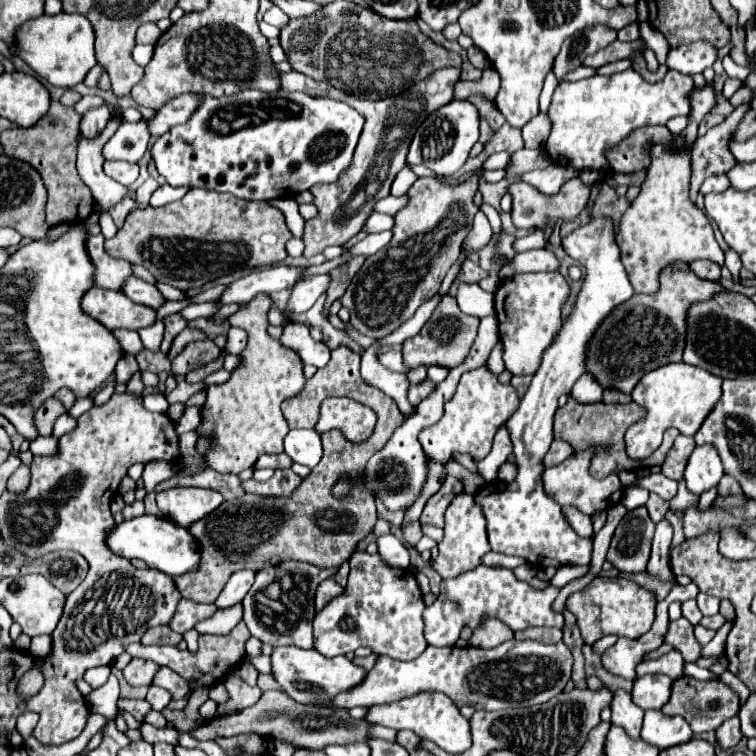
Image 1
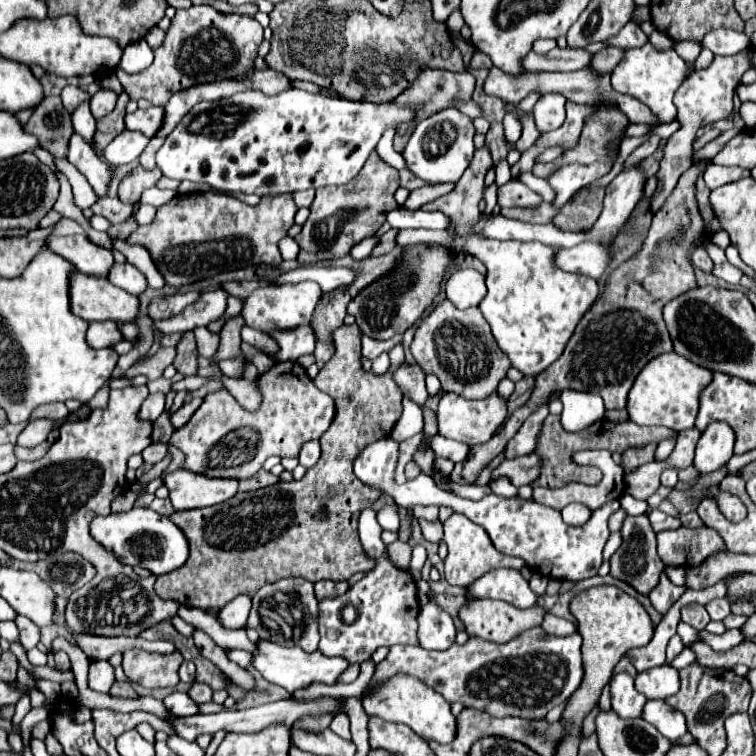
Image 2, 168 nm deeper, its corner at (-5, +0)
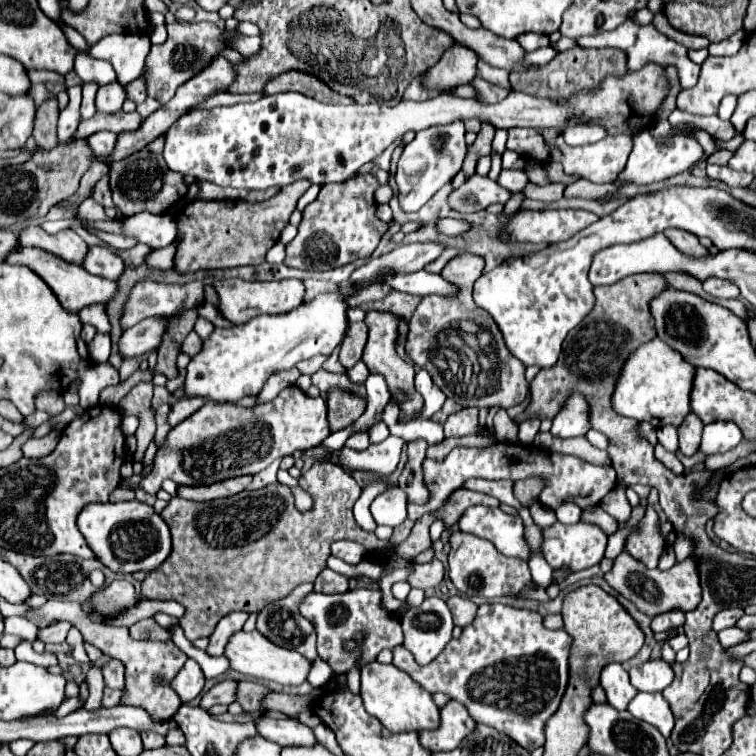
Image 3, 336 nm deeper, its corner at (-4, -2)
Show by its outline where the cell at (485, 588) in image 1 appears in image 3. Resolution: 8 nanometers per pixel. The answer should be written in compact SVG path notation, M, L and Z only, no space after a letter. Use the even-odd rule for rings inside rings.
M426 597L414 611L408 611L400 619L404 629L404 647L412 651L420 665L426 665L444 651L452 639L452 613L440 597Z

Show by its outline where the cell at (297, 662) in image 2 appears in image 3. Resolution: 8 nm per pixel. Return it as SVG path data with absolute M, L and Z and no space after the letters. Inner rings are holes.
M252 631L252 633L236 633L228 645L226 645L226 657L230 659L230 667L238 673L250 675L250 677L258 677L258 679L268 679L280 685L302 685L312 669L312 663L302 657L300 653L296 653L294 649L284 649L274 645L272 641L268 641L262 633Z

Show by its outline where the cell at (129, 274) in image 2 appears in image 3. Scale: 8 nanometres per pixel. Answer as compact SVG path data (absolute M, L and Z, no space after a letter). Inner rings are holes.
M90 247L88 255L84 259L84 269L90 271L92 275L100 275L104 279L118 281L120 279L120 273L124 273L126 265L108 247Z

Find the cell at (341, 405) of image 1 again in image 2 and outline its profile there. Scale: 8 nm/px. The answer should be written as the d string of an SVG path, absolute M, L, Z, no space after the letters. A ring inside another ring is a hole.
M277 363L269 373L259 377L259 389L263 393L261 409L255 413L245 411L233 399L229 391L209 393L203 399L203 405L193 413L189 423L177 429L169 443L179 447L185 453L183 469L205 475L205 477L221 477L221 479L247 479L253 477L265 463L267 457L297 457L303 443L311 439L319 439L333 421L333 399L327 393L319 391L313 381L307 377L305 369L299 363Z

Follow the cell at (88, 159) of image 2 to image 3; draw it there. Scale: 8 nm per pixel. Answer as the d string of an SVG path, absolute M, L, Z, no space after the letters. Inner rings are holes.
M76 85L76 87L68 87L68 105L60 111L60 119L58 119L58 141L60 143L72 143L74 141L74 133L80 125L80 93L82 93L82 87Z

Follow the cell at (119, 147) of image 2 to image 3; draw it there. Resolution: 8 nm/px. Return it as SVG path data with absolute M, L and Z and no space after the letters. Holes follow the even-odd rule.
M98 131L88 137L88 145L98 157L112 157L112 149L116 147L116 133L110 131Z

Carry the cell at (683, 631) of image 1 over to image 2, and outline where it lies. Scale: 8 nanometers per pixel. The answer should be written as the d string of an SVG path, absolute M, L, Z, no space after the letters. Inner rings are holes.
M729 629L723 635L709 635L707 631L701 631L701 635L703 635L703 641L709 643L715 651L727 651L745 641L745 635L741 629Z

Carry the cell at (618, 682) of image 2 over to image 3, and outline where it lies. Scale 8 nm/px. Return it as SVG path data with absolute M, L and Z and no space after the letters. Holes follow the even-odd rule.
M612 663L604 667L600 685L608 695L608 703L618 711L624 711L628 707L628 701L632 701L632 697L636 697L638 693L630 683L628 671L620 663Z

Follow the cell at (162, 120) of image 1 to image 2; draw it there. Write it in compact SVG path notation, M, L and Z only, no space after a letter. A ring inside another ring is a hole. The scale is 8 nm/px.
M149 107L149 109L137 109L135 113L125 115L125 129L129 131L141 131L149 139L155 137L157 129L161 127L161 115L163 107Z

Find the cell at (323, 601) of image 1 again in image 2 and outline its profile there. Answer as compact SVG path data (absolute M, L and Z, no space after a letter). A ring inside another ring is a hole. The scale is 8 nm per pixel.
M323 579L323 581L315 583L315 595L317 595L317 599L337 597L337 595L345 593L347 589L349 589L347 581L329 581L329 579Z

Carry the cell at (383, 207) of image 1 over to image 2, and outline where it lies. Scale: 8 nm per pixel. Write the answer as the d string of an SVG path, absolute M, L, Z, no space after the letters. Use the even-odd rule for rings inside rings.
M443 183L443 185L425 185L421 189L415 189L409 193L409 199L405 201L405 207L407 209L419 209L423 207L425 203L433 201L435 197L441 197L441 195L447 195L451 189L455 187L455 183Z

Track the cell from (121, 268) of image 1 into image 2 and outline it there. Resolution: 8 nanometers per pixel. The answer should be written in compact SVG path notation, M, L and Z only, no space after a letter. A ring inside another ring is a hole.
M51 235L45 239L45 249L73 263L73 267L85 275L107 277L109 267L113 265L111 251L97 247L83 235L71 235L71 237Z

